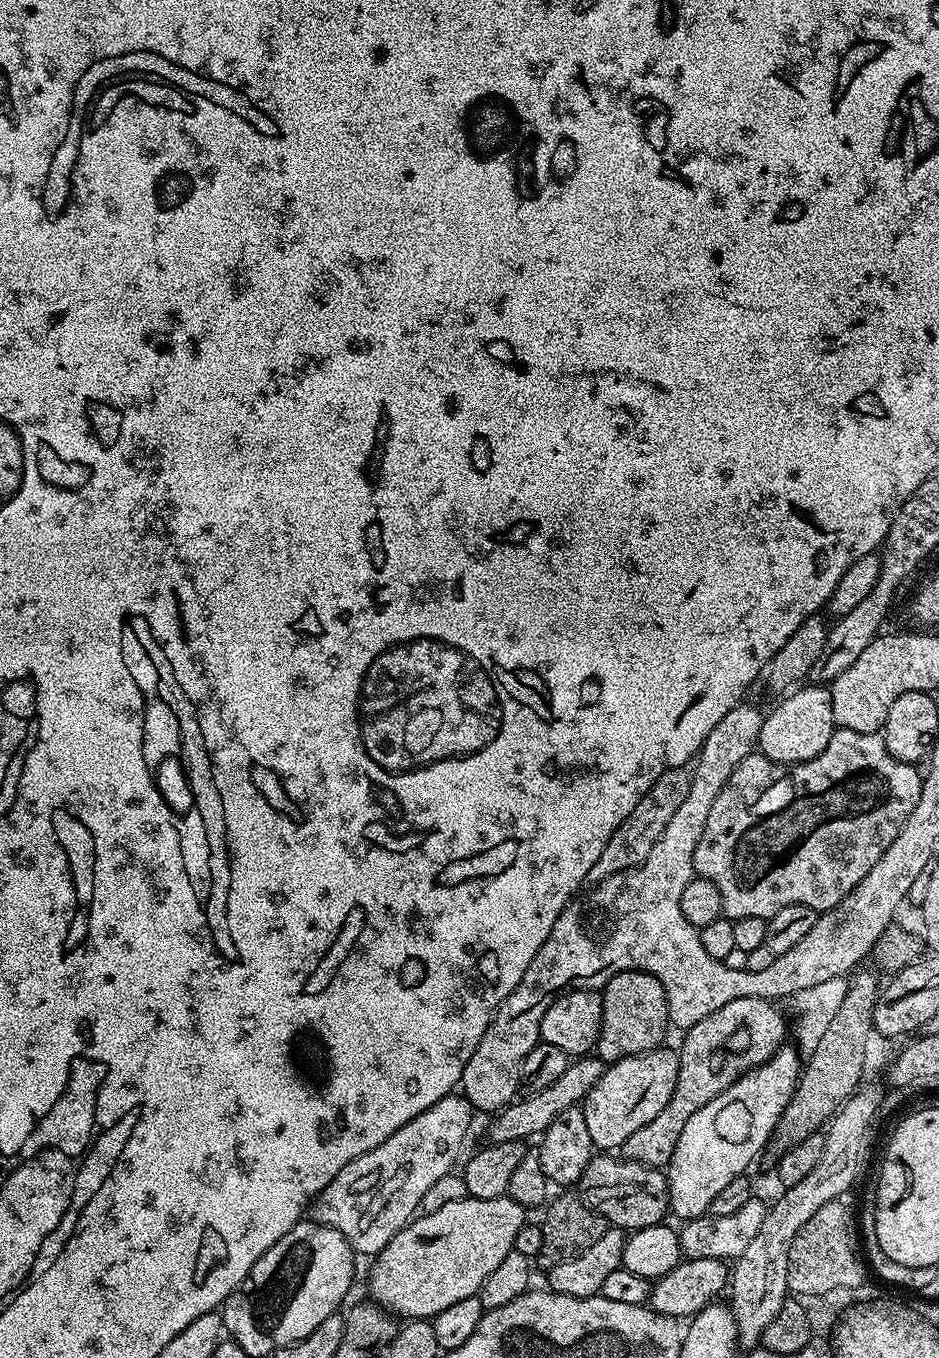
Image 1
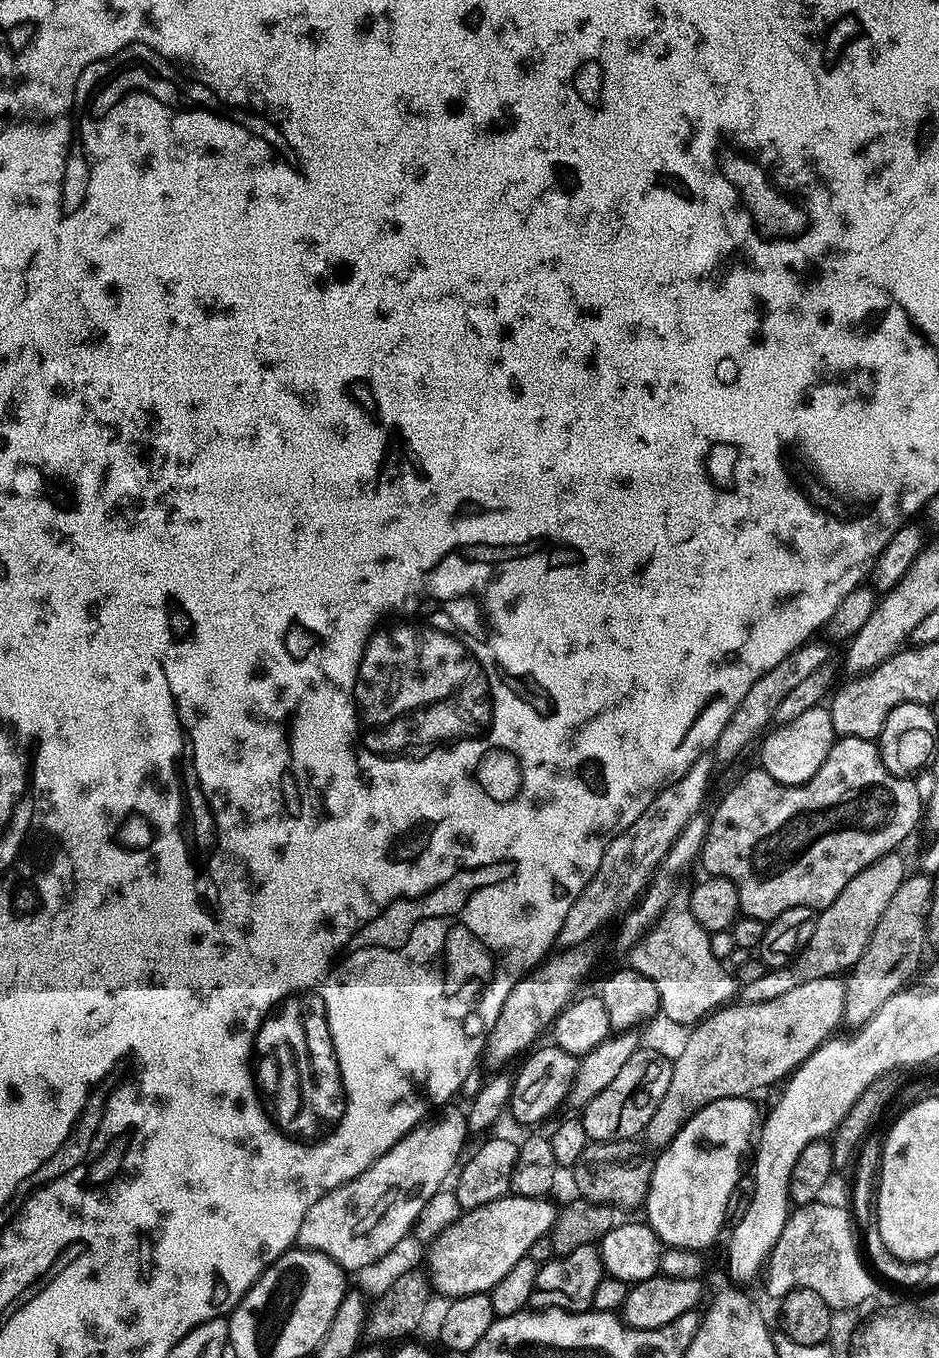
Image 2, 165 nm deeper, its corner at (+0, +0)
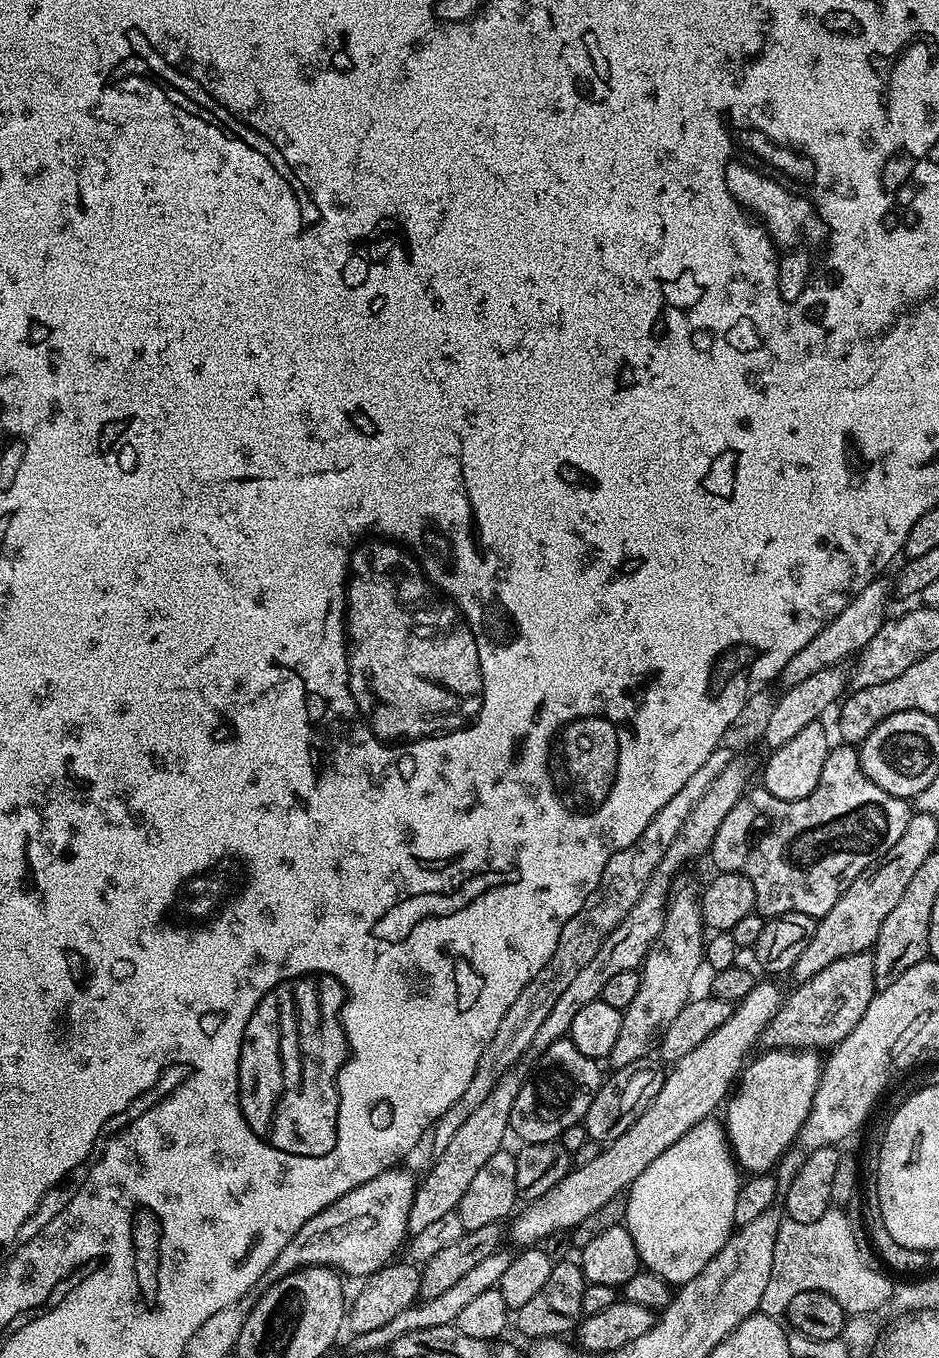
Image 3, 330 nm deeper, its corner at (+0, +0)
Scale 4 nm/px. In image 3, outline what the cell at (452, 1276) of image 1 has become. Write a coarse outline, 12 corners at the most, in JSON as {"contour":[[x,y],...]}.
{"contour":[[756,983],[622,1138],[511,1221],[536,1246],[631,1188],[725,1103],[781,1003]]}

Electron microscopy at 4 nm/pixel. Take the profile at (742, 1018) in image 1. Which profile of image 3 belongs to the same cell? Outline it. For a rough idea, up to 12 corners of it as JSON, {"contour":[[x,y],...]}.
{"contour":[[871,951],[796,984],[768,1050],[831,1050],[878,989]]}

